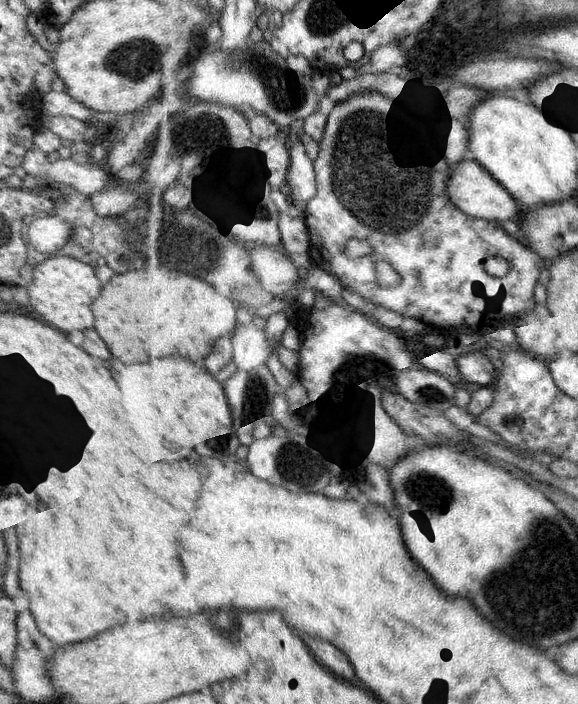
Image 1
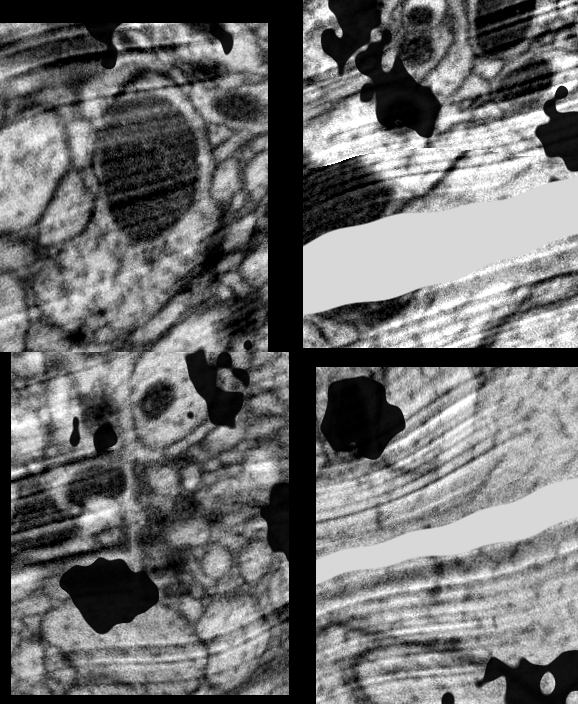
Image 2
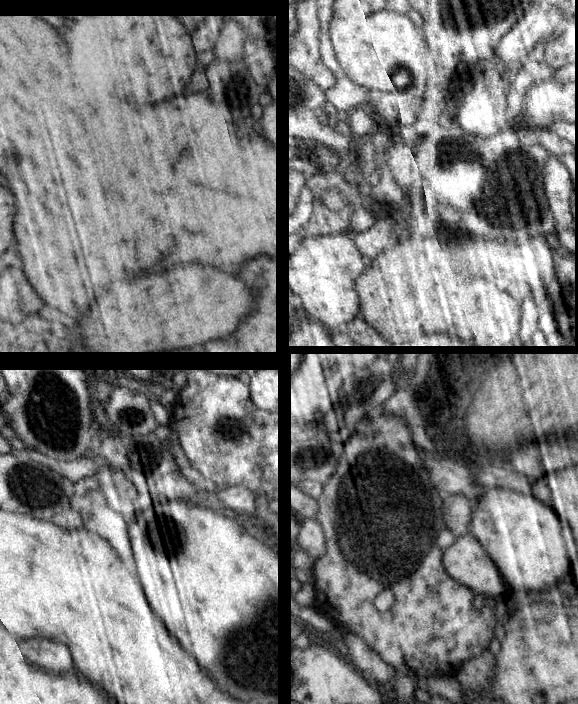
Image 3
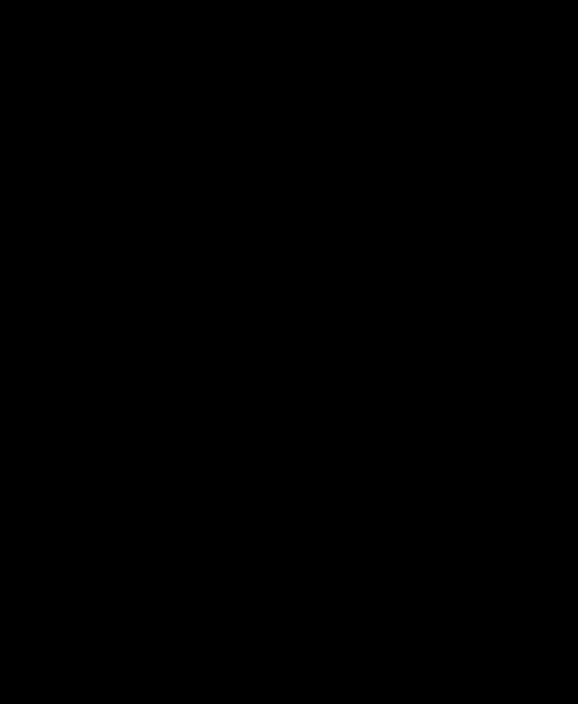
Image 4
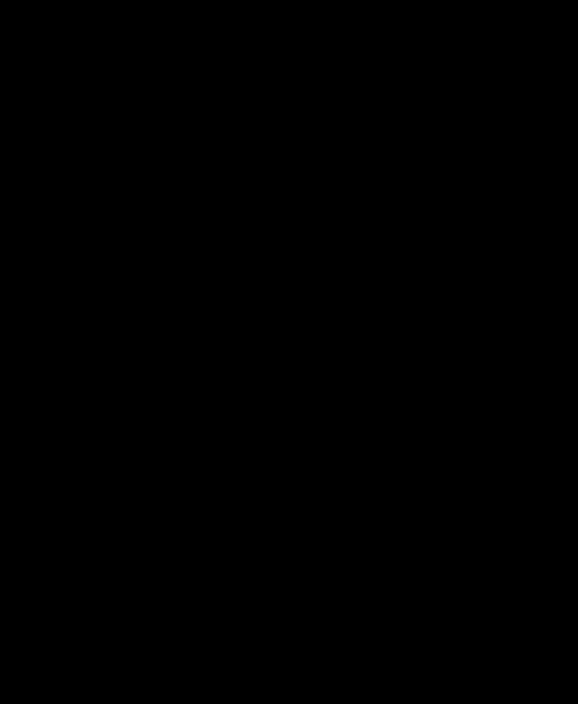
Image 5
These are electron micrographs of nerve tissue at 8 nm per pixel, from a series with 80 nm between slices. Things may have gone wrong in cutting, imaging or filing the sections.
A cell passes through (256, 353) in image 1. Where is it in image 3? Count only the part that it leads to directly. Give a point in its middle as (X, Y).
(230, 45)

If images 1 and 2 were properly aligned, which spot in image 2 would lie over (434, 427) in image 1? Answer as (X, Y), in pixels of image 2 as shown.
(412, 53)

